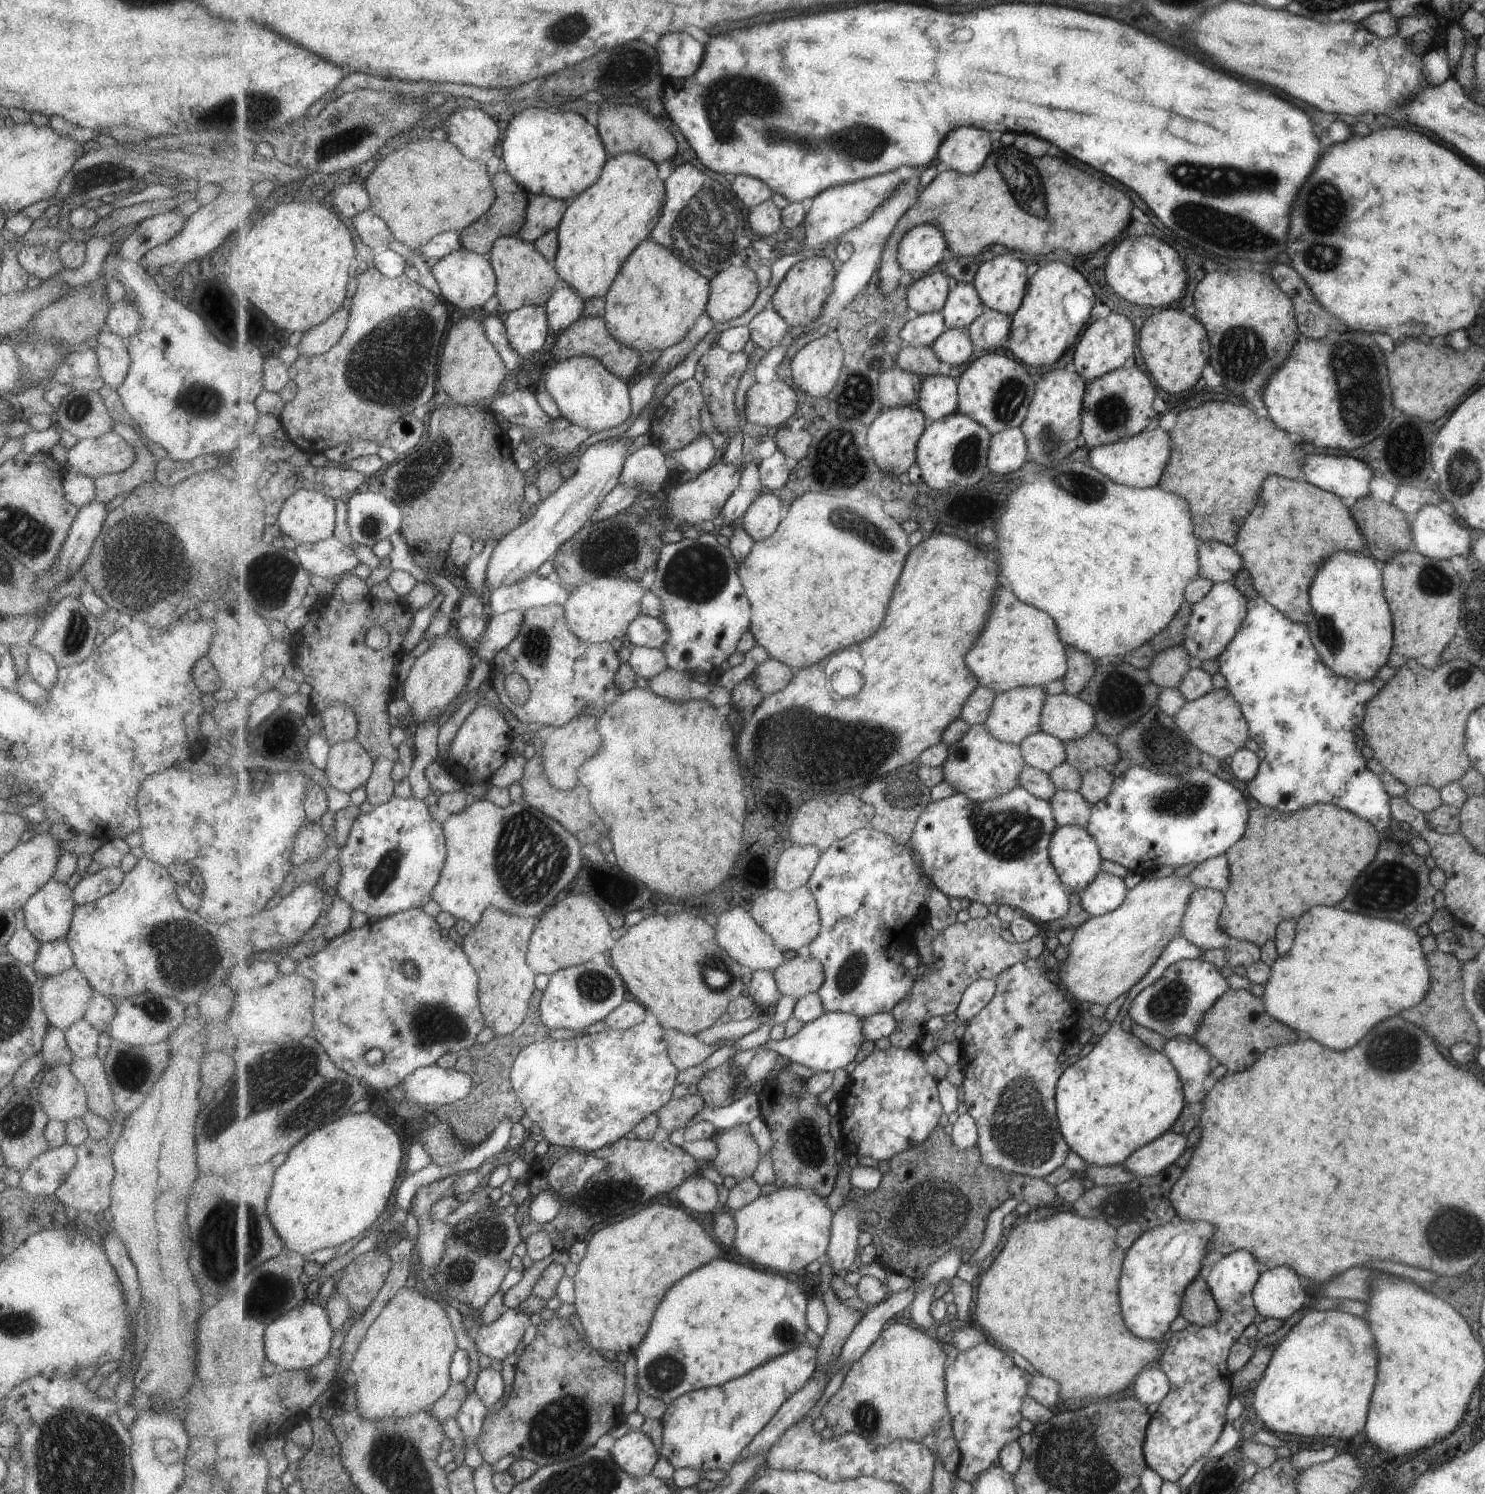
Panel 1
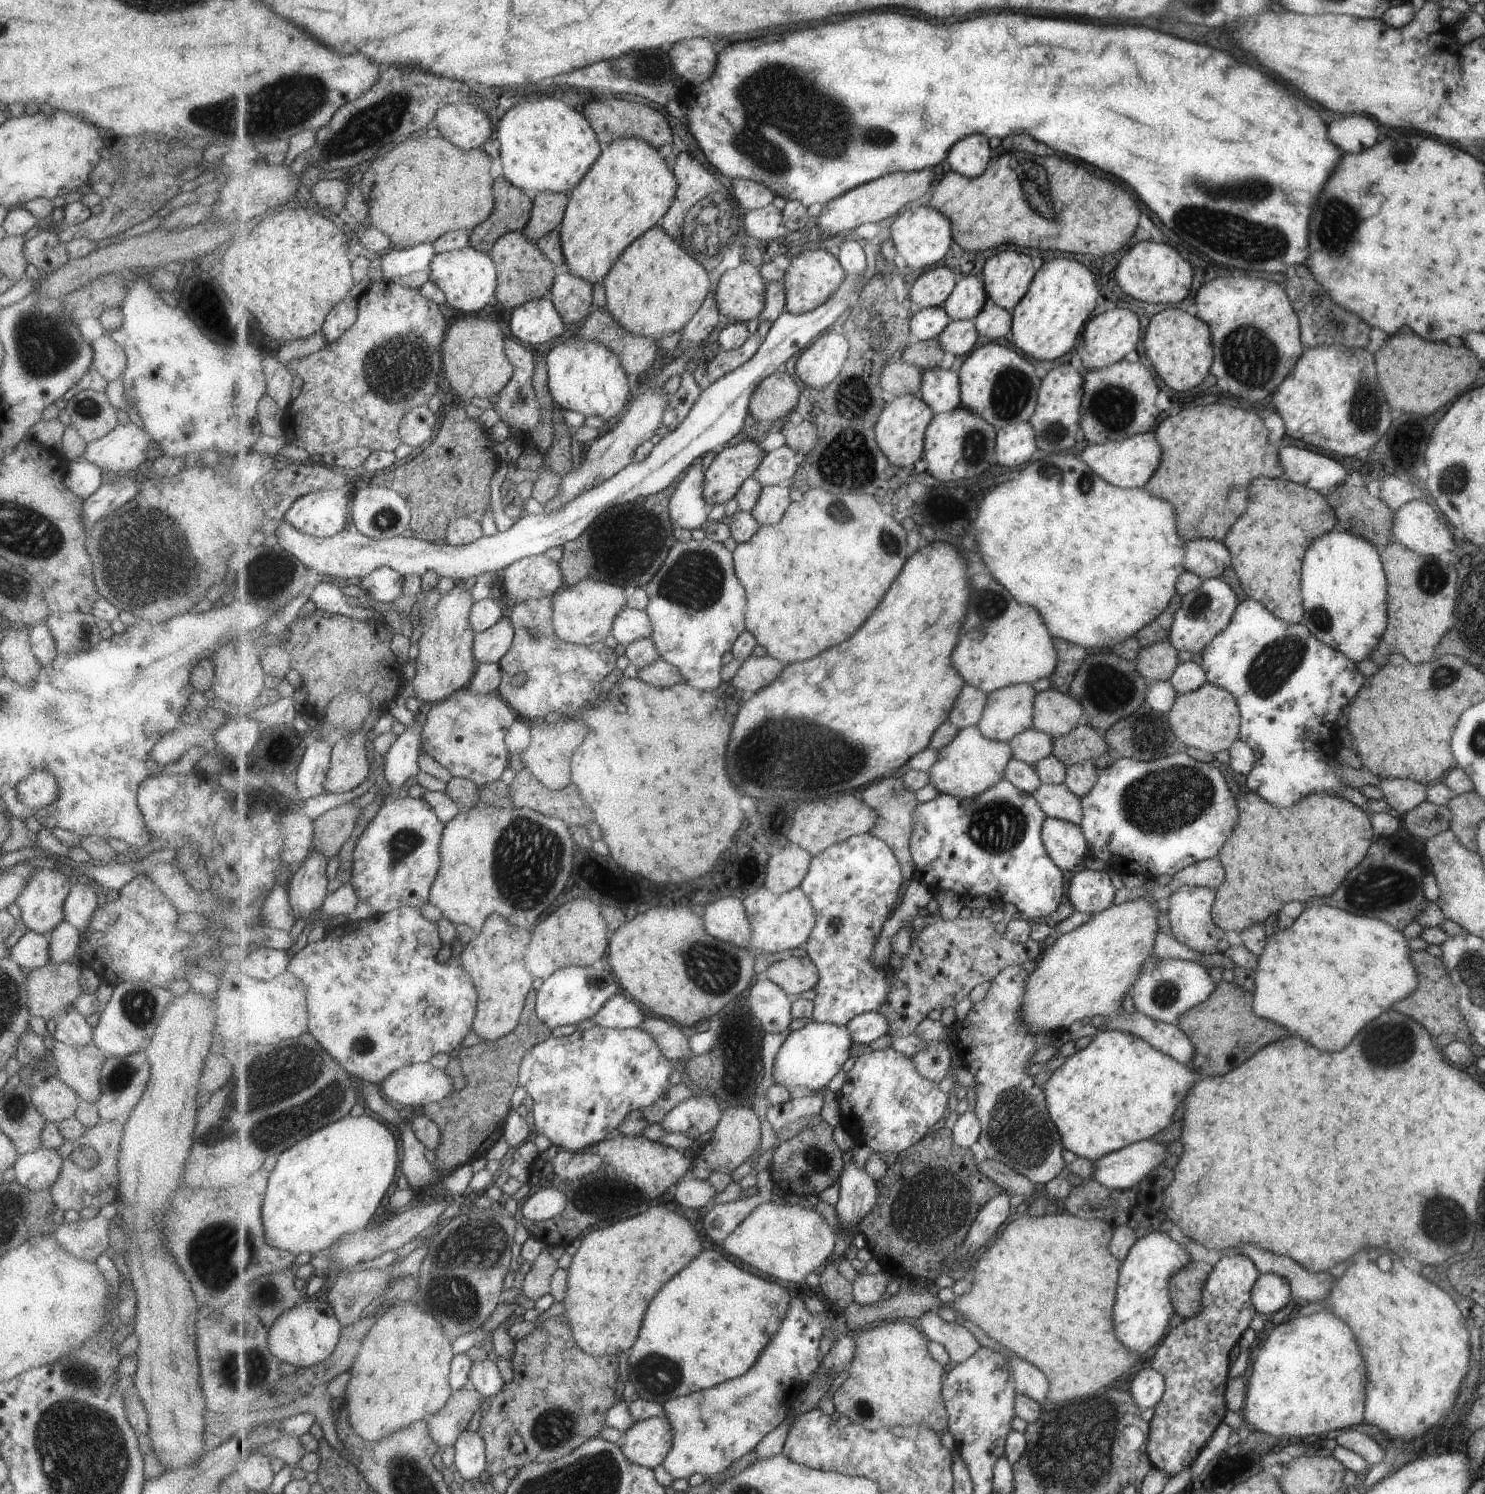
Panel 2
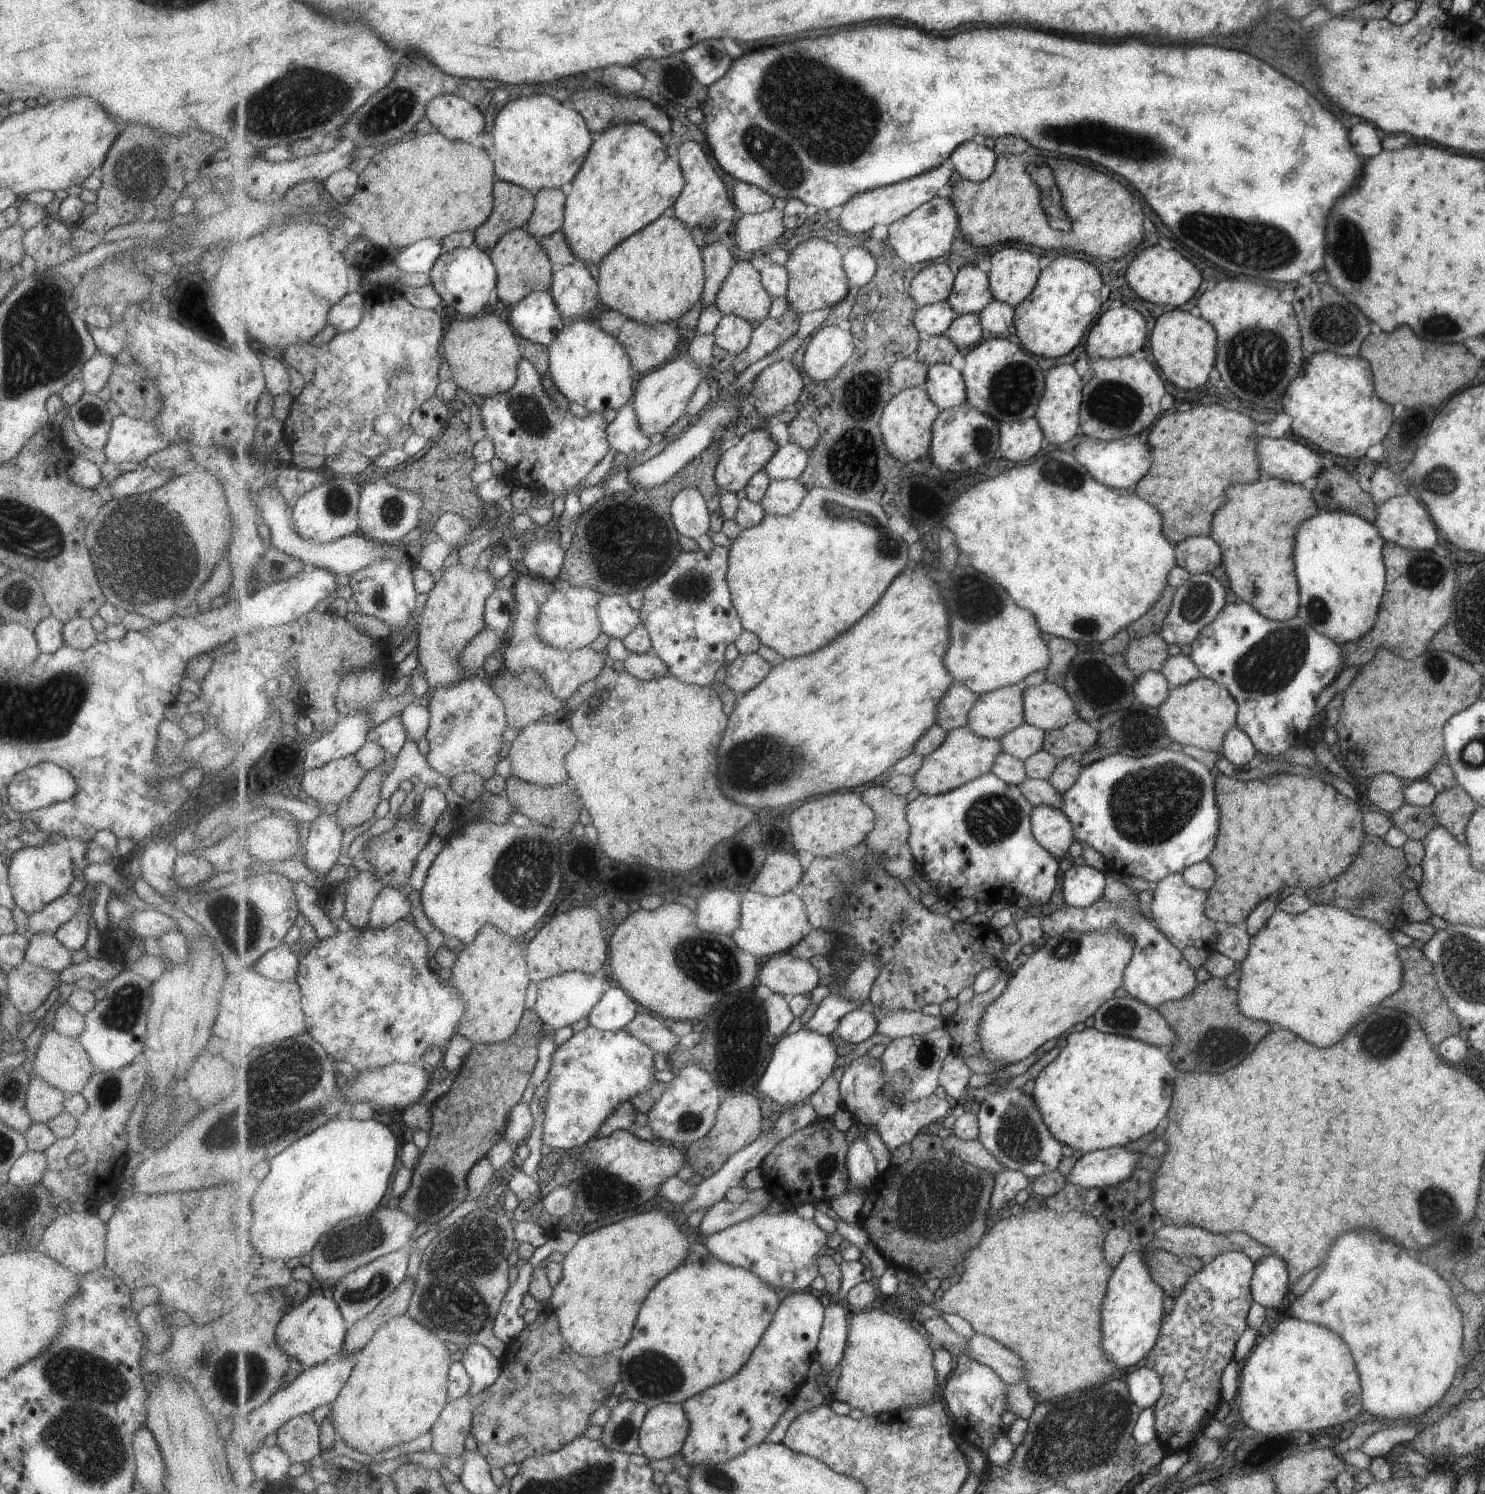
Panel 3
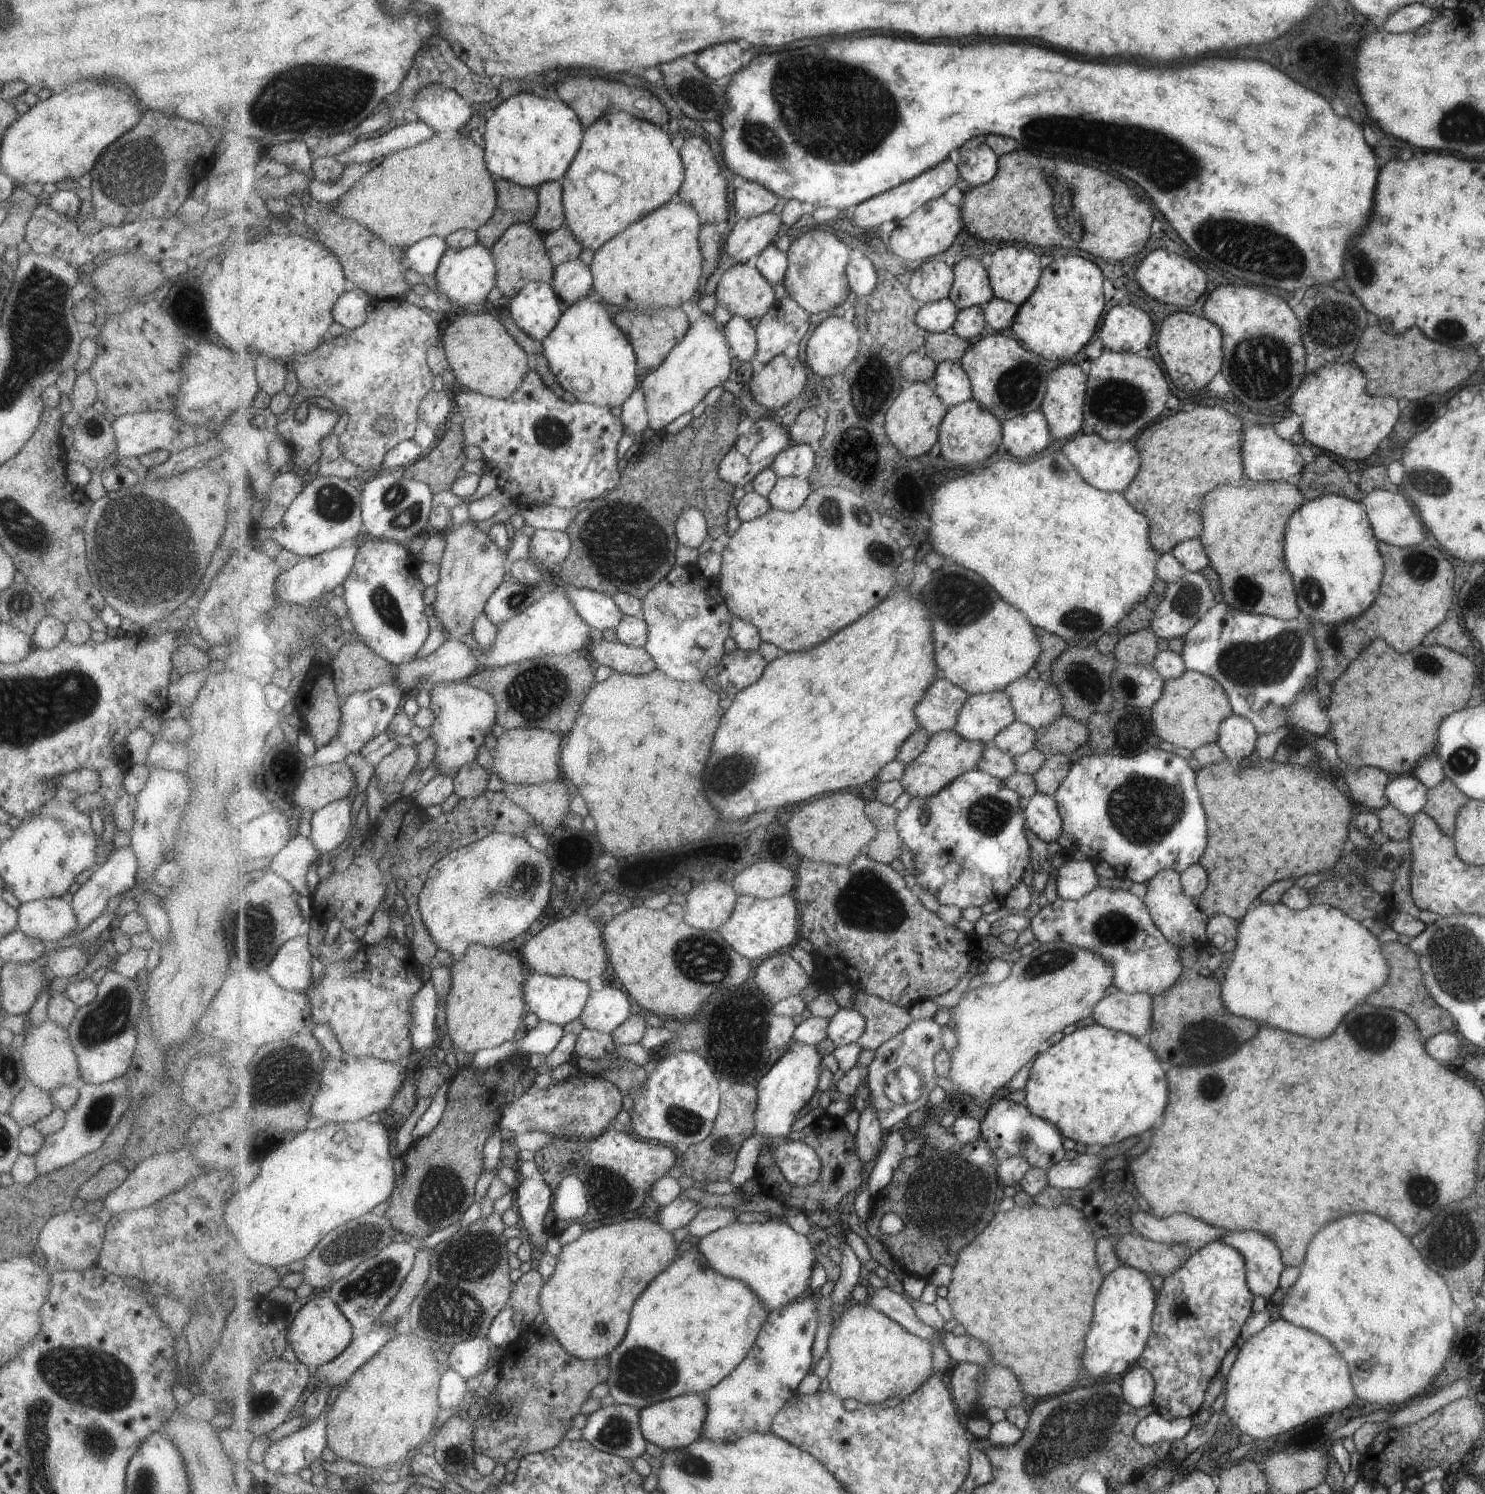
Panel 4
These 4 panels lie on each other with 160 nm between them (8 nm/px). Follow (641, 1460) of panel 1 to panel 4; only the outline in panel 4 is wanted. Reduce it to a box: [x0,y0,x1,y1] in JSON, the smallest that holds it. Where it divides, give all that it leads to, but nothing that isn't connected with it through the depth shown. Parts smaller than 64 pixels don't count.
[639,1390,710,1451]

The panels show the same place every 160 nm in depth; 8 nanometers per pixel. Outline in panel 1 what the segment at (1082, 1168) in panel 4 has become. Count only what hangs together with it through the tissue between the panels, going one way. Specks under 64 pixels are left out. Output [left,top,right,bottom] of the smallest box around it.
[1121,1130,1185,1178]

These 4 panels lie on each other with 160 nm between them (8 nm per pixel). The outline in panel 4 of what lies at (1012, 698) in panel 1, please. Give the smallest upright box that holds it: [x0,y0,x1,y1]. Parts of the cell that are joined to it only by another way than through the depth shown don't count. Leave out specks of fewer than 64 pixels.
[954,691,1017,744]

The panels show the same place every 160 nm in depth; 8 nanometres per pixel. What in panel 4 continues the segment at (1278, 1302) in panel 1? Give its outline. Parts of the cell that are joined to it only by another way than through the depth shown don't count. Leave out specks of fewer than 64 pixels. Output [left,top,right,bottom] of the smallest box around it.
[1219,1231,1283,1300]

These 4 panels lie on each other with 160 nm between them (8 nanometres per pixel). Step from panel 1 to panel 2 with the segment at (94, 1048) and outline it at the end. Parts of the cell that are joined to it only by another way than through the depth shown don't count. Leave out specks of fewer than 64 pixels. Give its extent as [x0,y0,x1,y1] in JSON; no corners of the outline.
[51,1008,93,1047]

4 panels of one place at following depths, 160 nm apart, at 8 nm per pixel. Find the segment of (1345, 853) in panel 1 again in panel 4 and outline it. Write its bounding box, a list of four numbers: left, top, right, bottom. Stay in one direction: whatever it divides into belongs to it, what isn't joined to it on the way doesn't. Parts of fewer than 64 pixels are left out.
[1197,758,1351,921]

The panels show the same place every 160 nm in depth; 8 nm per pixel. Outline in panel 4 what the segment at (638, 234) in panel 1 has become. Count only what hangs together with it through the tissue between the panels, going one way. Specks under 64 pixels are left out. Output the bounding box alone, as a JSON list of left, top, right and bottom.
[562,110,686,250]

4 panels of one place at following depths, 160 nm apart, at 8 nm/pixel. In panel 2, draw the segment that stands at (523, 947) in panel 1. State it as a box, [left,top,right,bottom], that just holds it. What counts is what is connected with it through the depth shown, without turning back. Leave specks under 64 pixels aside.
[461,913,534,1042]

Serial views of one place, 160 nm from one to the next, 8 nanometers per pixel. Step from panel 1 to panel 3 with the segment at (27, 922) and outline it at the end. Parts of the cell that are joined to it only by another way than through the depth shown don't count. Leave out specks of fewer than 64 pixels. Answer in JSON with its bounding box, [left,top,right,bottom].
[8,835,91,916]

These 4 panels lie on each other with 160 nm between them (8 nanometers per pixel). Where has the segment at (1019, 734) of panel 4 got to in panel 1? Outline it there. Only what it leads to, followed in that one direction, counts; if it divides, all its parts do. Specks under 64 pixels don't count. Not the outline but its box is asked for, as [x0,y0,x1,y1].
[1020,731,1067,773]

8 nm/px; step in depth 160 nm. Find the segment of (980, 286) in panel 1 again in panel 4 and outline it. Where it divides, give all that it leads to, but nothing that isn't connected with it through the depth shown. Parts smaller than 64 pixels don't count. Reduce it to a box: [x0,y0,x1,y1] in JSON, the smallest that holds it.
[988,245,1045,306]

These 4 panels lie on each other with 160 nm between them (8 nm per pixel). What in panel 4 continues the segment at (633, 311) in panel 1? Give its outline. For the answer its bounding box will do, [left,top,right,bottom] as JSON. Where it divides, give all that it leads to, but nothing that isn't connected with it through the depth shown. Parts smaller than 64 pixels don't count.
[590,198,704,311]

